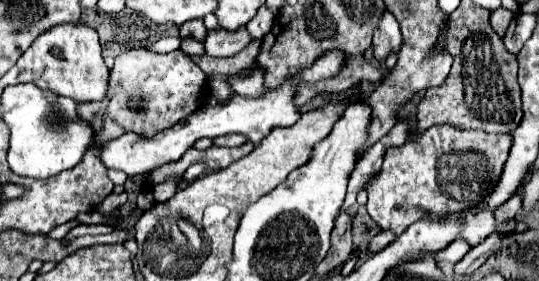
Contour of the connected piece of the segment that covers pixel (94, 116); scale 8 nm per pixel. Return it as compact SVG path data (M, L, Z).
M147 48L127 50L115 58L109 78L105 100L79 104L79 114L95 124L95 132L101 142L119 138L125 132L151 138L157 132L175 126L205 104L207 74L181 50L169 54L157 54Z

